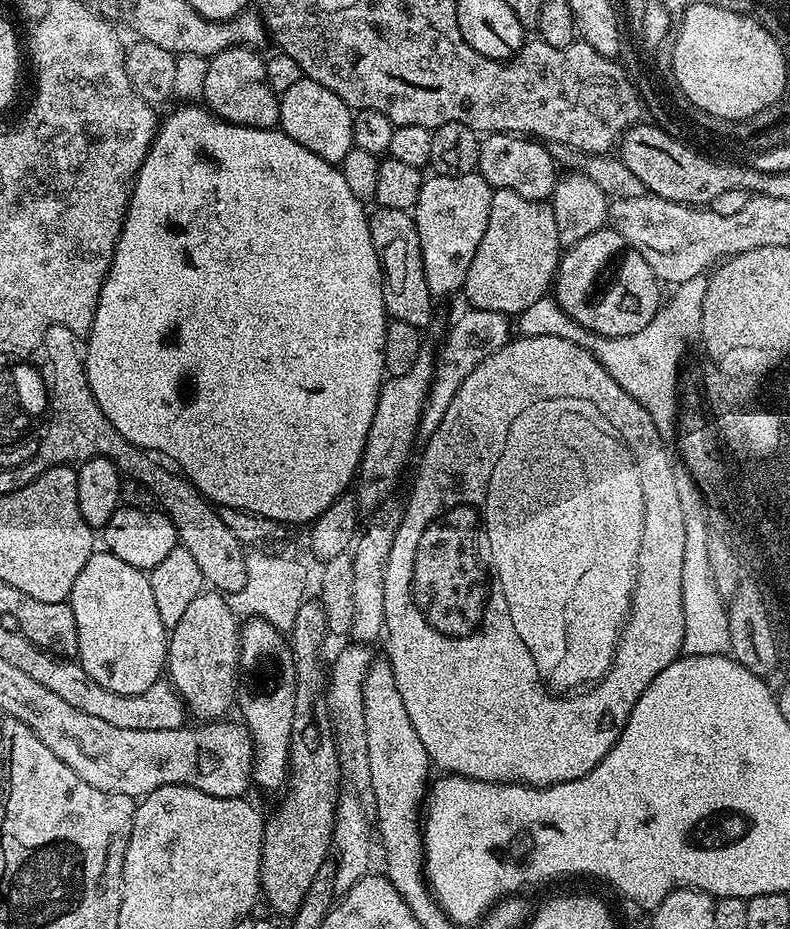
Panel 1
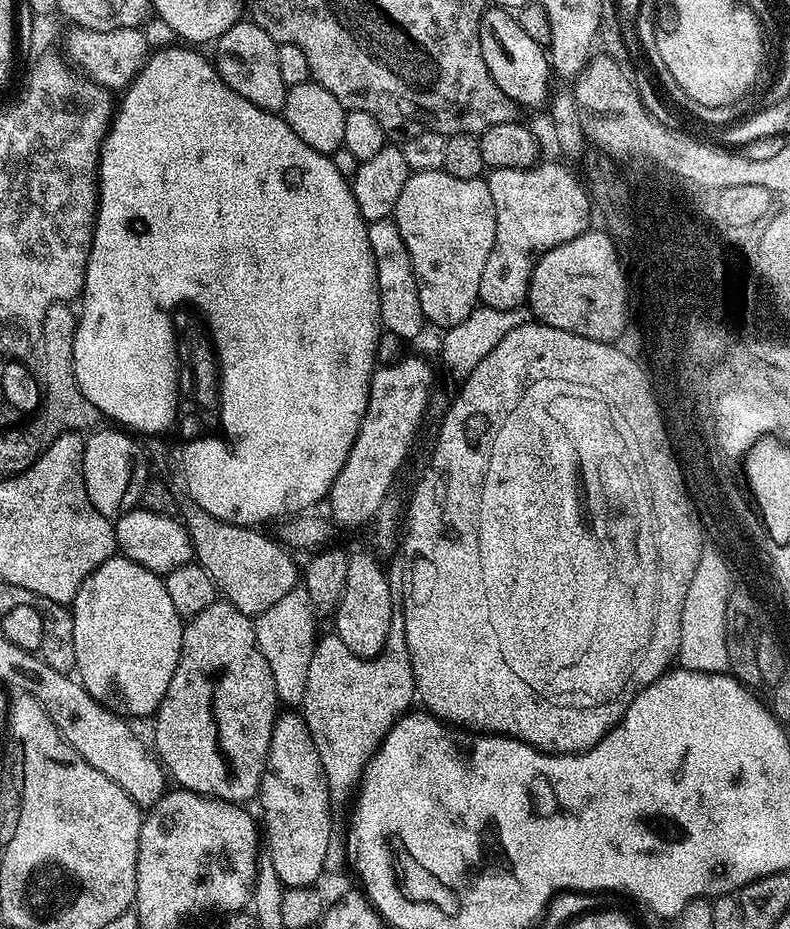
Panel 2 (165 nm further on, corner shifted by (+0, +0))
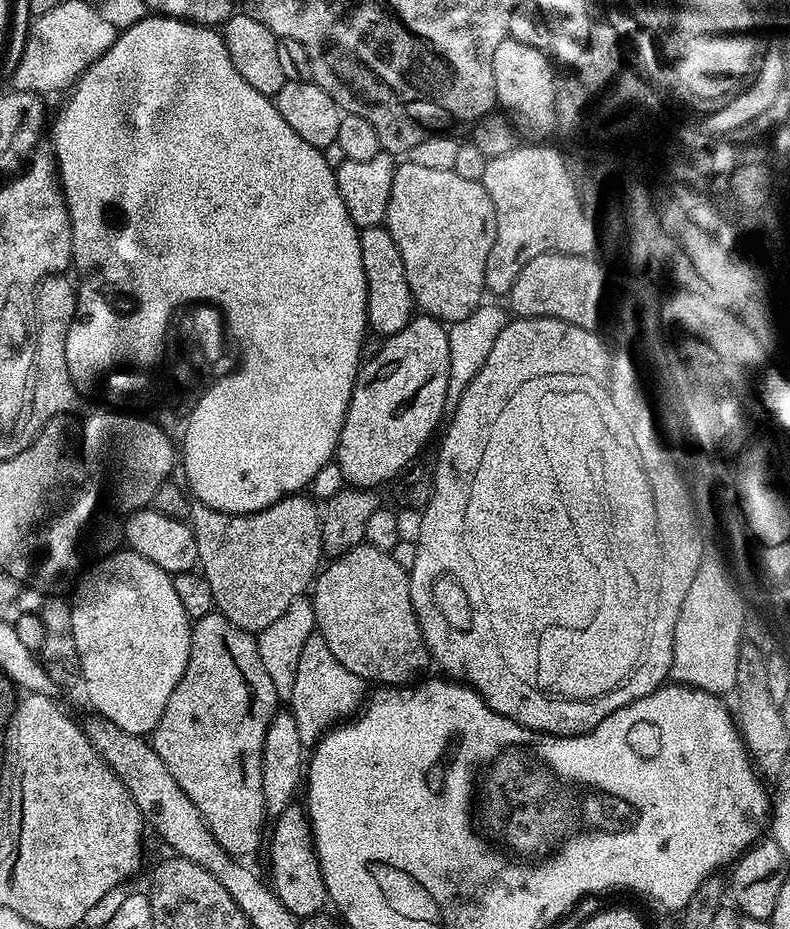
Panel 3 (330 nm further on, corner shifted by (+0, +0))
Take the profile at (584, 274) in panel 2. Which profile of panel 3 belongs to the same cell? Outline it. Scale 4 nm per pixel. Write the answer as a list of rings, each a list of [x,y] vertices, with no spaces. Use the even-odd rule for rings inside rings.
[[[547,252],[531,260],[518,274],[510,293],[511,311],[520,318],[553,316],[584,329],[596,320],[596,296],[600,296],[600,276],[596,276],[593,264],[561,252]]]

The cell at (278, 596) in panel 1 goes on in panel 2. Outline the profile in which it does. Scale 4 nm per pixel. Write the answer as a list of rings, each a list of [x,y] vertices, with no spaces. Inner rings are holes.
[[[297,586],[254,620],[256,644],[274,675],[277,699],[288,706],[299,705],[305,694],[308,668],[316,643],[314,618],[316,614],[309,596],[302,586]]]

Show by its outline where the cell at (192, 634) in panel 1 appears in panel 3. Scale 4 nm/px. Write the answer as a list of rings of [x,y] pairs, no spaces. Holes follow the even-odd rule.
[[[216,610],[212,611],[208,616],[204,616],[201,620],[195,621],[192,624],[190,658],[186,662],[186,670],[182,674],[178,686],[174,686],[174,694],[170,694],[170,702],[166,702],[166,710],[162,714],[158,726],[150,733],[150,743],[152,749],[158,754],[158,758],[162,758],[162,762],[166,762],[166,770],[170,770],[170,774],[174,774],[174,782],[178,782],[178,786],[182,786],[182,790],[188,795],[190,802],[194,802],[194,806],[198,806],[198,810],[205,822],[208,823],[208,829],[214,834],[214,838],[233,858],[245,858],[244,856],[254,855],[259,850],[260,843],[263,840],[265,843],[266,840],[266,828],[264,832],[266,813],[262,796],[262,746],[266,738],[266,730],[270,726],[272,717],[277,712],[278,699],[274,684],[271,682],[270,676],[266,674],[266,667],[262,666],[257,637],[253,633],[244,632],[238,626],[234,626]]]

